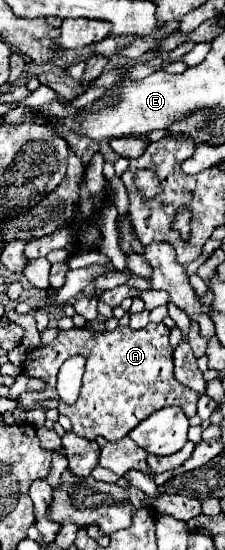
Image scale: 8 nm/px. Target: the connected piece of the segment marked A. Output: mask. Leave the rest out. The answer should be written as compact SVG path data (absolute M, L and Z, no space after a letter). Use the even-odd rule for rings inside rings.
M148 323L140 331L130 327L116 327L114 331L94 331L88 327L60 331L52 345L40 345L26 355L24 375L44 381L46 387L40 393L24 391L18 399L26 409L34 407L34 403L40 405L46 399L56 399L60 403L58 411L72 421L72 431L90 441L96 441L98 437L118 441L148 415L168 405L176 405L186 417L194 417L196 399L200 395L174 379L174 347L168 337L170 329L164 323ZM74 355L82 355L86 359L86 371L78 401L74 405L66 405L56 393L56 375L62 363Z

